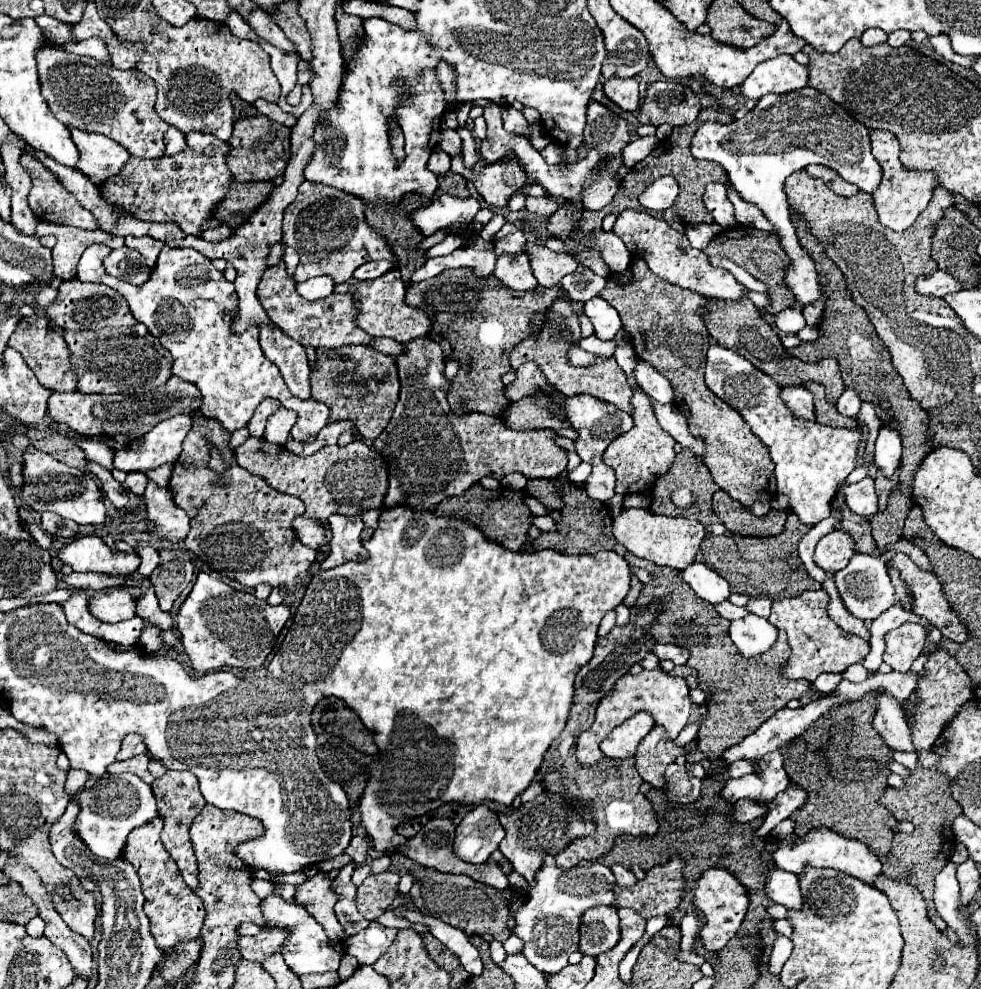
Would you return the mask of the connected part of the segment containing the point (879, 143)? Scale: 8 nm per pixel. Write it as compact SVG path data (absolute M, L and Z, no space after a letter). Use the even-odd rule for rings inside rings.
M871 131L871 145L873 145L873 157L879 161L883 169L881 185L873 191L873 205L879 215L879 221L893 229L893 231L905 231L913 225L917 215L927 207L933 189L939 187L937 175L933 171L909 171L899 161L899 141L889 131Z

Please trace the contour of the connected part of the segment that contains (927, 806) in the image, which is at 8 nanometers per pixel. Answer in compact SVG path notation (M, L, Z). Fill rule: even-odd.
M931 749L919 751L921 769L911 771L911 775L905 779L903 789L887 787L885 795L879 799L879 803L897 817L897 821L911 821L915 825L913 833L895 833L889 855L879 857L879 861L883 863L881 873L885 877L889 877L893 881L909 883L921 891L923 899L927 901L929 919L937 925L939 931L945 931L947 925L943 923L943 919L937 915L937 911L933 907L933 879L945 867L945 863L949 861L951 851L955 847L955 837L953 837L951 827L953 827L955 817L961 815L961 807L951 797L947 797L949 795L949 793L945 793L945 789L949 789L947 779L939 777L939 773L935 771L937 761L939 761L939 757ZM931 779L937 779L941 785L933 787Z

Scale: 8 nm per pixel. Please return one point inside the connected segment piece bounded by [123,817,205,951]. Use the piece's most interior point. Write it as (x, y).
(175, 913)

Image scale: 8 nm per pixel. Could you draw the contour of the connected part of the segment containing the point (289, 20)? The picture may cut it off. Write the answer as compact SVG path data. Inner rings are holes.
M281 1L279 3L279 15L271 15L271 17L283 29L287 39L293 41L293 45L299 51L299 55L305 61L311 61L313 55L311 55L311 37L309 37L309 31L307 31L305 23L299 19L299 15L295 15L295 11L291 7L293 7L293 1Z

